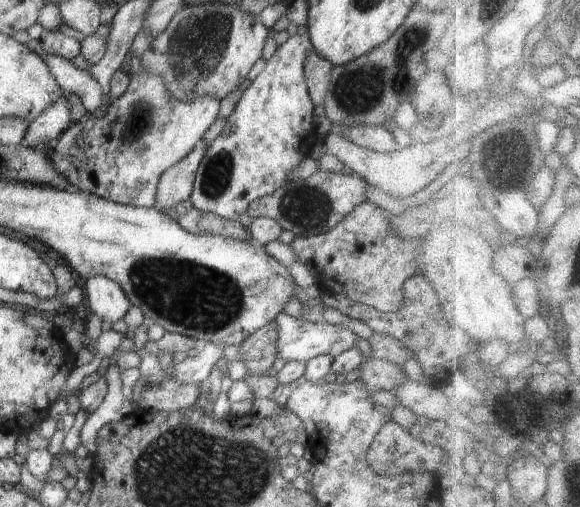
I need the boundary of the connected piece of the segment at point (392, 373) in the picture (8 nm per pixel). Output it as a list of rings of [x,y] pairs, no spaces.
[[[372,358],[360,367],[359,380],[370,391],[393,392],[406,378],[402,367],[392,361]]]

